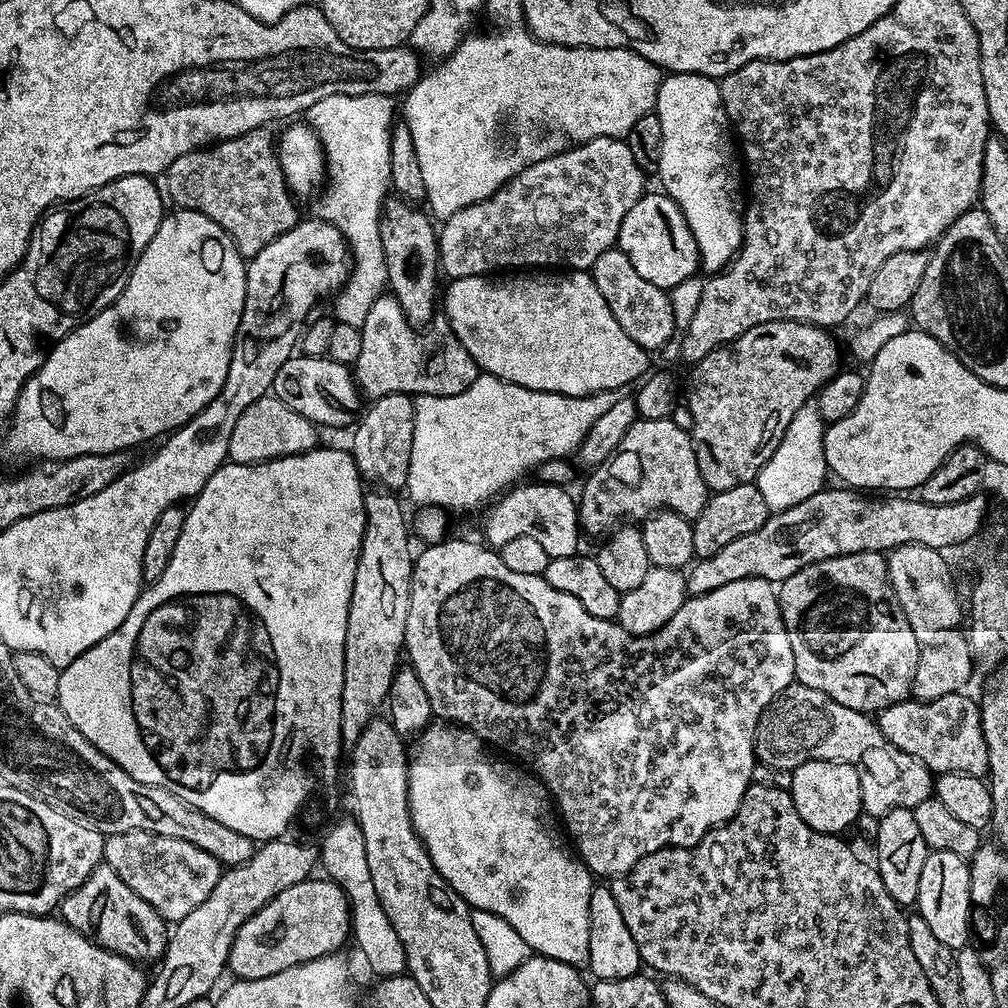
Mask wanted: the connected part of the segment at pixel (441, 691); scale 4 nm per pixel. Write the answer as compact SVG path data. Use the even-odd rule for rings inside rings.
M445 538L421 547L414 560L403 651L407 663L416 671L418 678L422 678L422 686L426 686L426 698L430 698L433 713L441 721L469 728L489 745L497 744L508 752L516 751L525 760L525 765L536 767L535 775L547 788L562 824L564 819L563 827L573 832L571 843L593 877L623 878L642 858L646 858L646 854L654 854L654 850L663 848L693 848L707 832L729 820L738 810L748 785L753 783L752 771L758 768L758 722L772 699L796 680L794 654L790 651L790 638L786 638L777 589L769 581L758 578L726 582L726 586L718 586L718 590L710 590L710 594L685 600L678 614L674 614L674 618L670 618L670 622L657 632L651 632L649 636L635 636L615 620L586 614L578 598L562 594L562 590L554 590L554 586L550 586L543 576L509 570L506 562L502 562L499 551L480 544L472 540Z

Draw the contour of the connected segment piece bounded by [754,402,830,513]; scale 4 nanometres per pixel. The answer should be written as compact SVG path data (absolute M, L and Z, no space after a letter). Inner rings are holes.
M809 402L794 414L794 422L786 426L786 434L782 442L778 442L778 450L770 454L770 462L758 470L754 481L758 490L762 490L762 498L766 498L769 513L790 510L790 506L798 506L798 502L806 502L814 494L825 487L829 479L828 463L824 453L824 430L826 421L820 417L815 403Z

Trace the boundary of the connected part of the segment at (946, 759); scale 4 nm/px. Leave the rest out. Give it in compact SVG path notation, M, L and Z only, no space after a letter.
M963 691L942 694L942 698L917 702L909 698L894 706L886 706L878 714L880 733L898 750L906 750L918 758L933 774L970 774L981 778L988 775L988 747L984 725L980 723L981 705Z

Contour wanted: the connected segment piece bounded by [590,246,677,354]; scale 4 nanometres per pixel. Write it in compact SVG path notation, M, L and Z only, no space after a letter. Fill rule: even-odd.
M614 246L598 254L598 262L592 264L590 271L602 298L606 298L606 306L610 306L610 314L618 318L618 326L622 326L622 330L626 330L638 346L652 354L655 348L656 351L663 349L673 339L672 332L677 331L677 326L671 295L665 289L654 286L654 282L646 282L619 247Z

